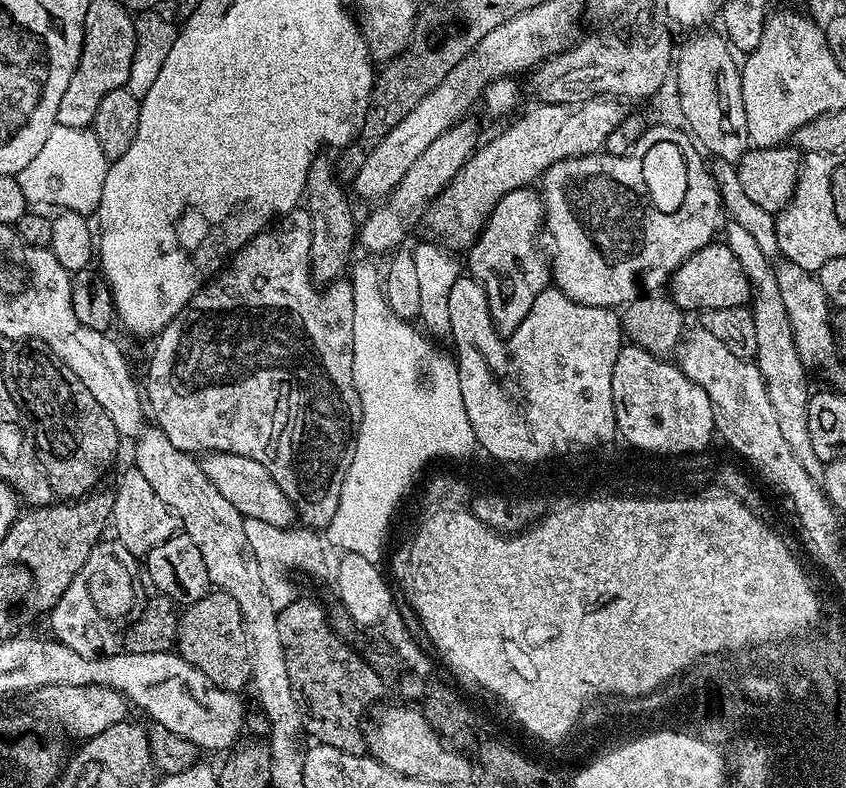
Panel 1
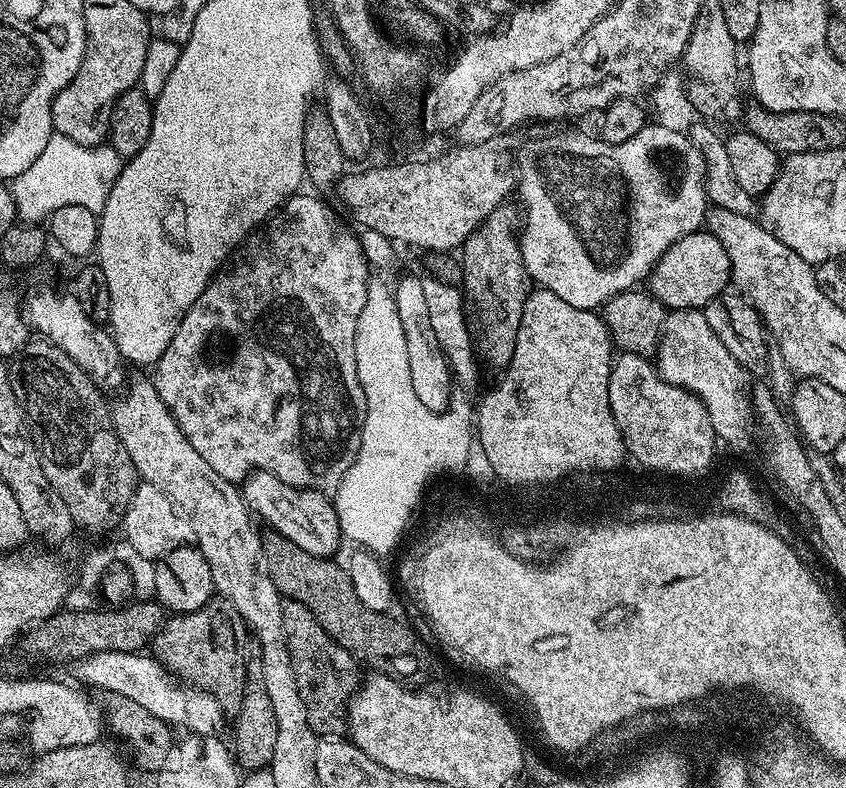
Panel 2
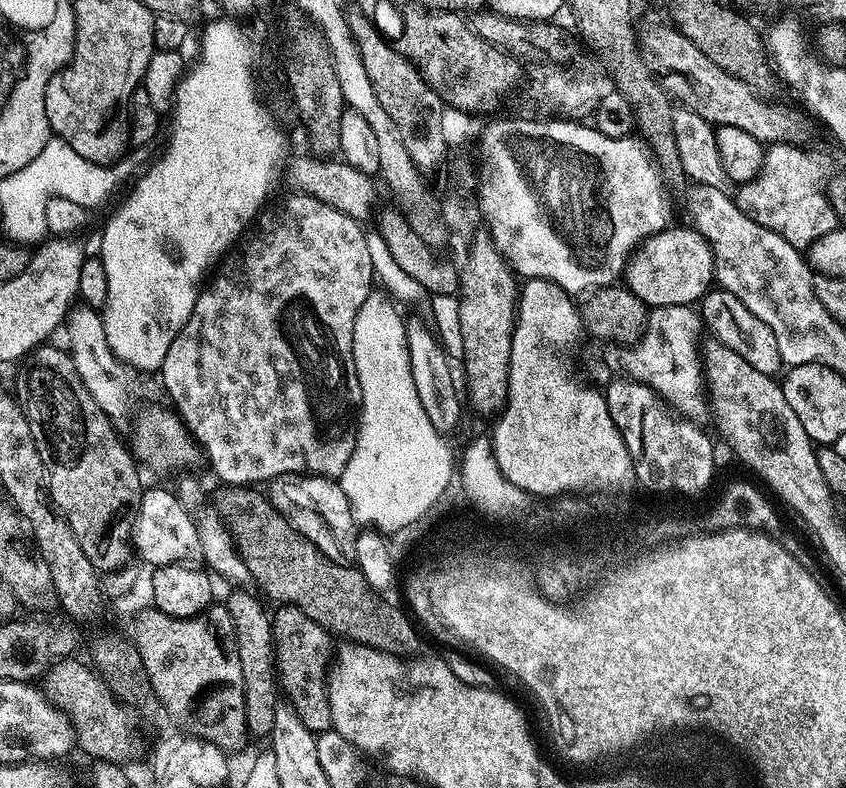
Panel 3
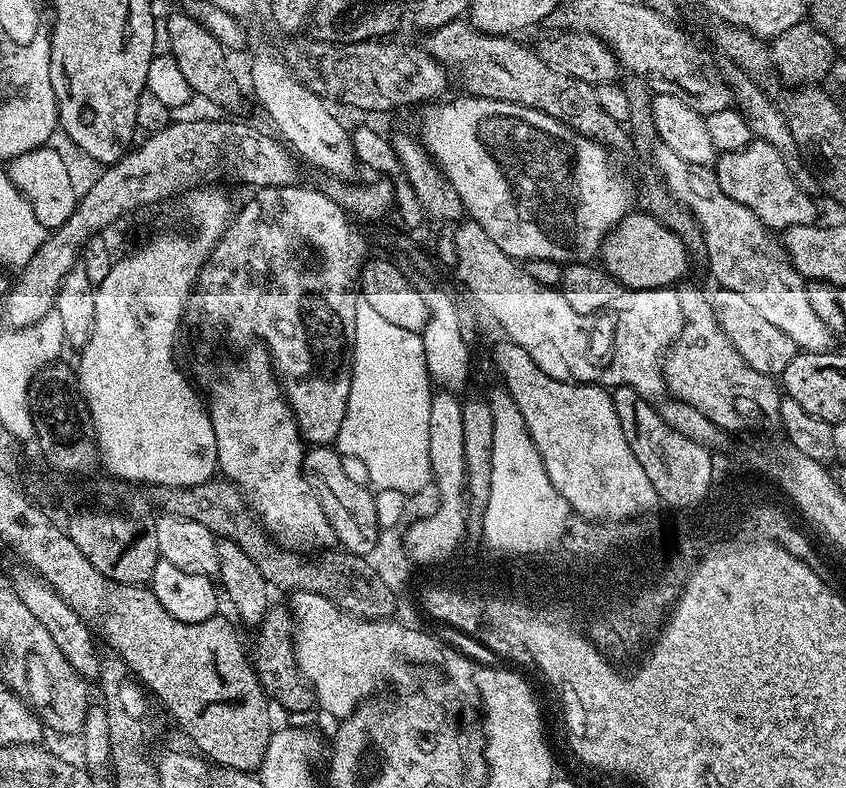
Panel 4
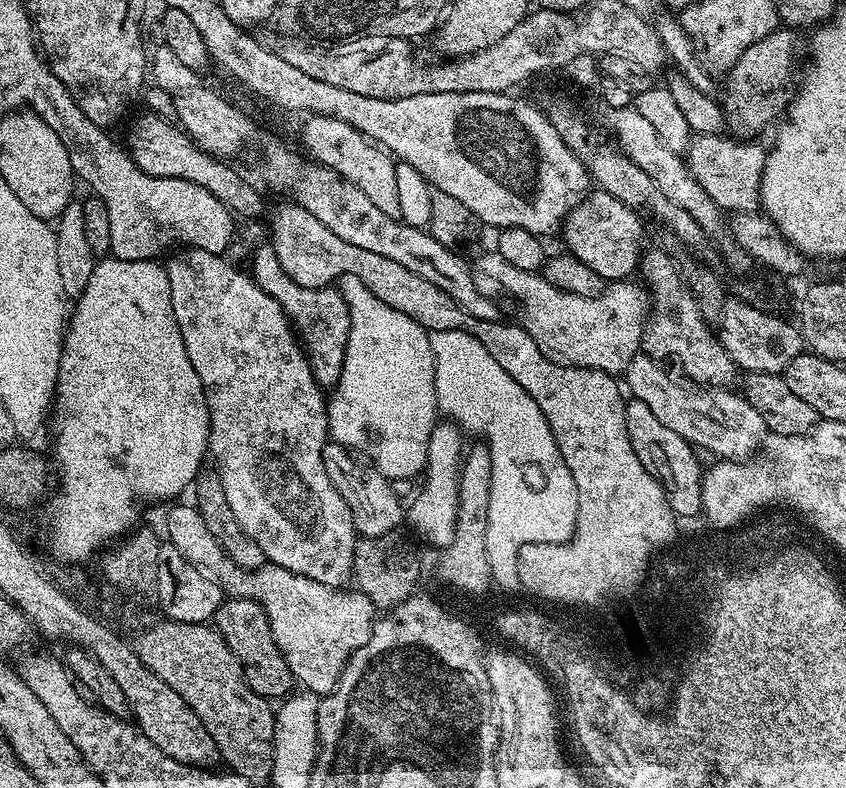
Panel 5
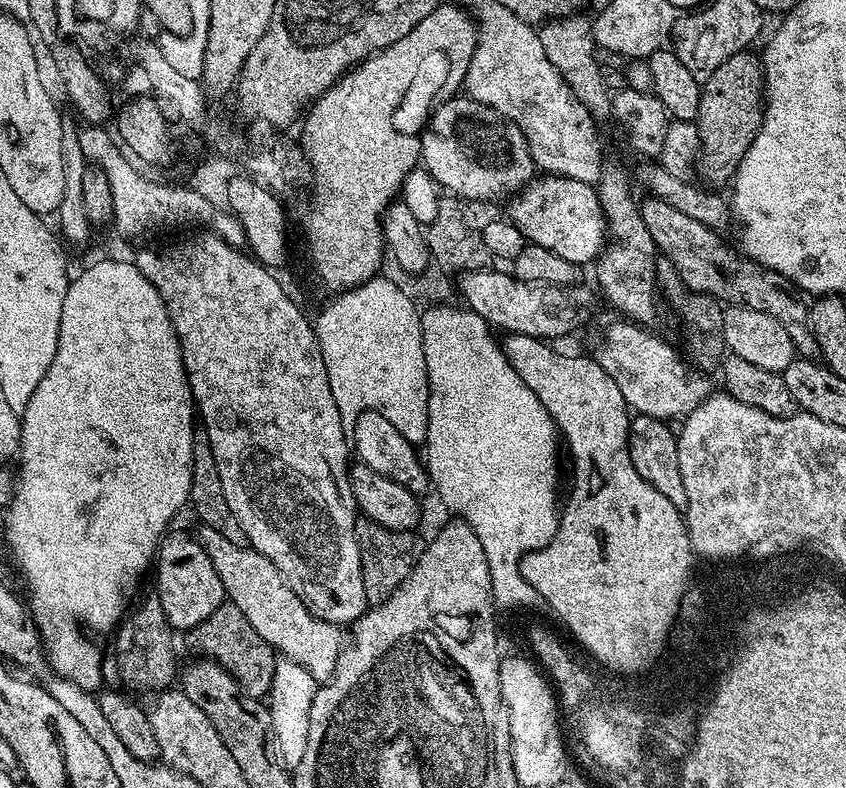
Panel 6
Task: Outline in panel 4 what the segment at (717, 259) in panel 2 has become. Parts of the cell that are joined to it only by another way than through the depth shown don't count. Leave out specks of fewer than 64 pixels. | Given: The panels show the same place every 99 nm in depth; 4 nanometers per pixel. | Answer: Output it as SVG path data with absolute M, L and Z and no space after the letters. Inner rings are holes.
M633 210L604 239L602 267L619 282L621 289L637 292L679 285L690 269L690 261L686 246L662 222L654 222L643 210Z

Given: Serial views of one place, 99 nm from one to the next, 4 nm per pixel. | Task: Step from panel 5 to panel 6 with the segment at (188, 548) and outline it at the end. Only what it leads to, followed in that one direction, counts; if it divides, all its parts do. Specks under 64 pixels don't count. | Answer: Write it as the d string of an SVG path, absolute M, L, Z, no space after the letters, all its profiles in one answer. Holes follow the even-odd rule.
M200 524L197 529L195 529L194 535L206 550L206 554L210 556L210 562L214 562L214 570L218 570L218 578L222 578L225 597L231 604L238 606L238 610L242 610L242 614L246 614L246 622L250 622L250 626L254 626L254 630L258 630L258 634L262 634L266 643L283 659L301 664L317 682L331 680L342 647L341 629L337 625L317 618L302 602L300 595L284 581L284 575L274 566L274 562L270 562L270 558L266 558L251 546L235 544L222 538L222 534L218 534L218 530L210 530L210 526L205 524Z

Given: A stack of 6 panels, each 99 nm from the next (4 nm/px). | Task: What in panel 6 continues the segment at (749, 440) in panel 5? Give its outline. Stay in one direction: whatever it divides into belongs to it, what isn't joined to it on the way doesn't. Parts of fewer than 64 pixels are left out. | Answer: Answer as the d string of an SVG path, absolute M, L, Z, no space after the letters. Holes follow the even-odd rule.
M635 322L620 323L624 324L609 326L600 349L594 352L594 358L600 363L600 368L606 370L610 378L614 378L629 409L641 416L665 422L679 421L690 415L709 396L709 377L693 371L682 359L681 353L676 353L666 341L659 340L656 336L647 336L644 333L647 331L641 325Z

